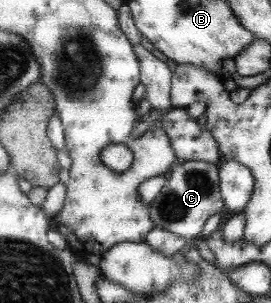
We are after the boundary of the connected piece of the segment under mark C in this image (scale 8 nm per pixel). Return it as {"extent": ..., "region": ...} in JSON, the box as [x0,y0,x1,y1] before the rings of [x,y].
{"extent":[148,161,222,240],"region":[[[184,161],[173,165],[166,174],[160,193],[148,205],[153,227],[160,227],[162,231],[178,235],[182,239],[192,240],[201,235],[206,219],[218,214],[222,207],[217,166],[205,161]]]}

